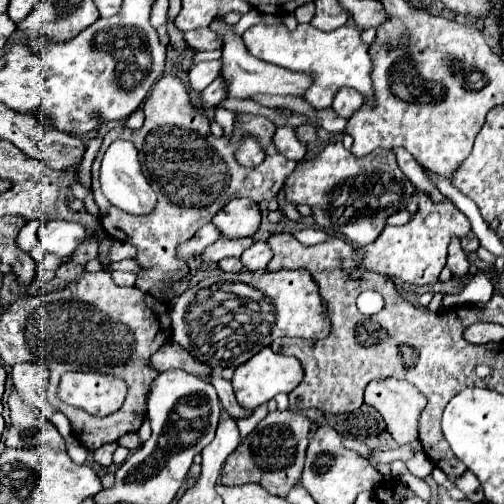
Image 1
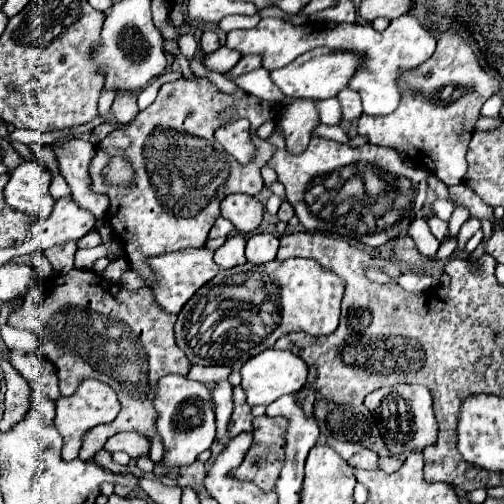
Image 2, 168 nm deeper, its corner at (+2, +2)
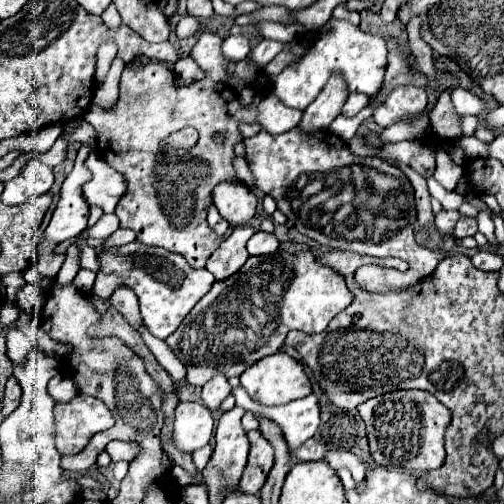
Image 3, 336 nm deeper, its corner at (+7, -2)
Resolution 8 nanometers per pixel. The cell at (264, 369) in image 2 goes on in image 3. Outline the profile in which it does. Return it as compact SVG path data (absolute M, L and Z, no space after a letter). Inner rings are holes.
M277 352L277 354L271 354L271 356L265 356L263 360L255 362L253 366L249 366L243 374L241 374L241 386L247 390L247 394L263 404L263 406L279 406L279 404L287 404L291 400L297 400L297 398L303 398L303 396L309 396L313 392L311 388L311 382L303 370L303 366L283 354L283 352Z

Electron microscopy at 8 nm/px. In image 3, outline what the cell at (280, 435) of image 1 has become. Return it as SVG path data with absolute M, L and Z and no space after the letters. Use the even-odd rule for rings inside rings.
M259 430L247 432L251 450L249 450L249 460L243 472L243 478L239 482L239 490L245 494L257 494L261 486L267 480L267 474L273 466L273 448L271 444L261 436Z

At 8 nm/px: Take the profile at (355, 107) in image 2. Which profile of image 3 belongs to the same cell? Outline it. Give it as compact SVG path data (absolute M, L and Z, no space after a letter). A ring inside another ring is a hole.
M351 92L345 106L343 106L343 116L355 116L359 110L363 110L365 106L369 104L369 96L365 94L357 94L357 92Z

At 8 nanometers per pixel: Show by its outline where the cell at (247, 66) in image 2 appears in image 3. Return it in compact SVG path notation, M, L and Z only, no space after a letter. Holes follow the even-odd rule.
M261 40L253 50L251 50L251 60L259 66L259 68L263 68L265 64L269 64L281 50L285 48L285 42L277 42L277 40Z

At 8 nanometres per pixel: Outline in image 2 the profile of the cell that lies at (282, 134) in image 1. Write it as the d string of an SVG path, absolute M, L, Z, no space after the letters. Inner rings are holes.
M296 100L290 106L284 106L278 114L276 126L284 134L286 150L302 154L308 148L310 132L318 122L318 110L314 108L312 100Z

